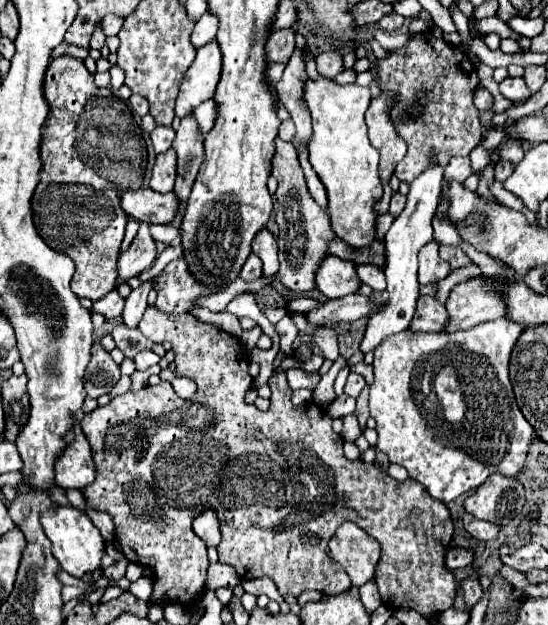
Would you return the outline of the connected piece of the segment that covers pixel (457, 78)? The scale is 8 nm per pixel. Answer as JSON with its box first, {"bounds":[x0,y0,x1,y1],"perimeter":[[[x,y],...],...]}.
{"bounds":[377,33,481,183],"perimeter":[[[423,33],[415,35],[409,47],[389,51],[387,59],[377,61],[377,69],[381,89],[399,95],[391,115],[409,147],[405,159],[395,169],[401,183],[411,183],[427,167],[429,157],[435,157],[445,167],[451,157],[469,155],[479,145],[481,125],[473,105],[473,93],[479,87],[477,67],[463,51],[431,37],[431,33]]]}

